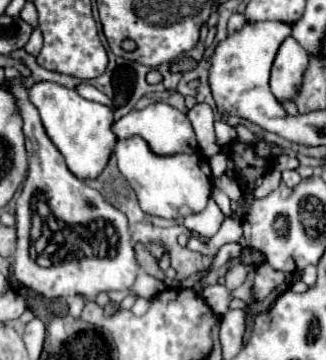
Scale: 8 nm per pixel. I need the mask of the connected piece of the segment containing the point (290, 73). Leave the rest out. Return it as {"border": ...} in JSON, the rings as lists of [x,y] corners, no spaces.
{"border":[[[286,37],[278,49],[270,75],[270,89],[278,101],[298,95],[306,67],[308,53],[298,45],[298,41],[294,41],[294,37]]]}

